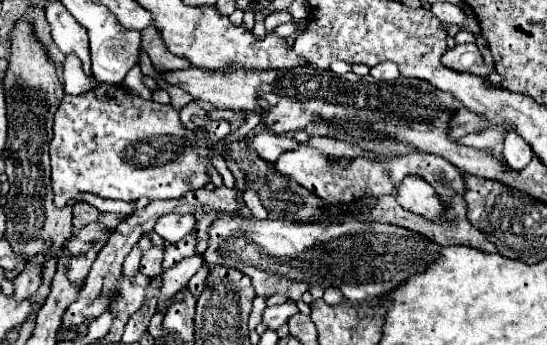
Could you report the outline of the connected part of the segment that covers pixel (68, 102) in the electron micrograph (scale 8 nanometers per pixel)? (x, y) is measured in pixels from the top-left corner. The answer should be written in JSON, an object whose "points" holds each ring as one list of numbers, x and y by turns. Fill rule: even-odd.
{"points":[[96,85,84,95,64,95,56,115,54,115,54,139,50,143,50,159,52,159,52,189,54,189,54,205,64,207,68,199,76,197,82,191,108,197,108,199,120,199,120,201,134,201,140,197,148,199,180,199,188,191,200,189,210,183,208,169,212,169,212,157,218,155,226,161,234,161,240,171,246,175,248,181,256,179,272,179,272,175,280,175,272,163,260,159,248,147,248,139,236,139,226,141,220,139,216,143,210,143,208,133,200,127,194,131,188,129,180,121,180,111,174,109,170,103,160,105,154,101,146,101,142,97,126,93,126,89,108,87,108,85]]}

